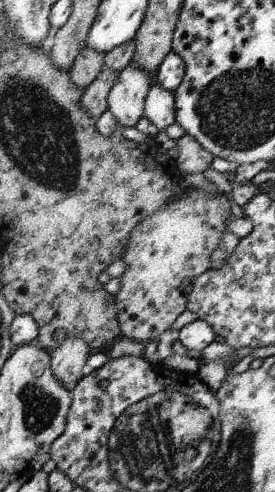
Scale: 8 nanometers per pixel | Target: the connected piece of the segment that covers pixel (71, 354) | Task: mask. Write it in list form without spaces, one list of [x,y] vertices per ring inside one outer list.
[[[66,337],[57,348],[50,352],[54,375],[66,386],[73,390],[83,374],[83,366],[89,358],[90,346],[81,338]]]

